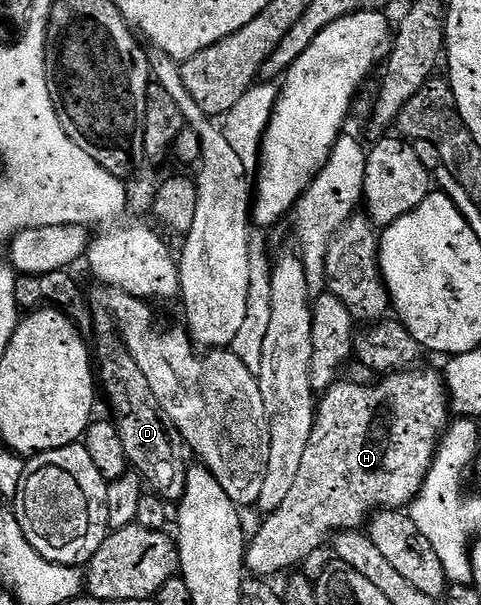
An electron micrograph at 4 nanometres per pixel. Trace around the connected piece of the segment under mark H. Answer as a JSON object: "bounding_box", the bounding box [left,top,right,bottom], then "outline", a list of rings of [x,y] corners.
{"bounding_box":[245,370,448,578],"outline":[[[411,370],[408,372],[395,372],[393,374],[386,374],[381,377],[382,380],[379,384],[342,384],[343,382],[335,382],[330,385],[329,388],[325,389],[321,393],[320,399],[317,401],[316,404],[316,411],[314,414],[314,425],[312,426],[312,438],[308,438],[308,447],[304,449],[304,459],[300,461],[300,470],[296,473],[296,483],[292,485],[292,491],[289,492],[288,498],[284,498],[284,502],[280,502],[280,506],[278,507],[275,512],[269,513],[265,517],[266,520],[263,522],[262,525],[258,528],[258,533],[251,535],[249,537],[247,546],[246,546],[246,566],[245,571],[247,573],[253,574],[255,577],[258,578],[274,578],[270,576],[274,576],[277,572],[286,572],[289,573],[291,570],[289,568],[294,568],[297,566],[301,560],[306,560],[309,558],[310,555],[313,554],[314,551],[317,550],[318,547],[321,546],[322,543],[329,541],[331,537],[339,532],[352,532],[358,529],[361,529],[363,525],[369,521],[371,515],[376,512],[381,512],[383,510],[402,510],[405,509],[407,506],[413,504],[414,500],[418,497],[418,491],[422,488],[422,482],[425,480],[426,475],[430,472],[430,468],[434,464],[434,456],[438,452],[438,445],[441,444],[443,436],[446,434],[446,430],[448,427],[448,419],[446,420],[446,416],[448,417],[448,393],[446,390],[446,385],[444,383],[444,376],[441,371],[438,372],[418,372],[419,370]]]}

